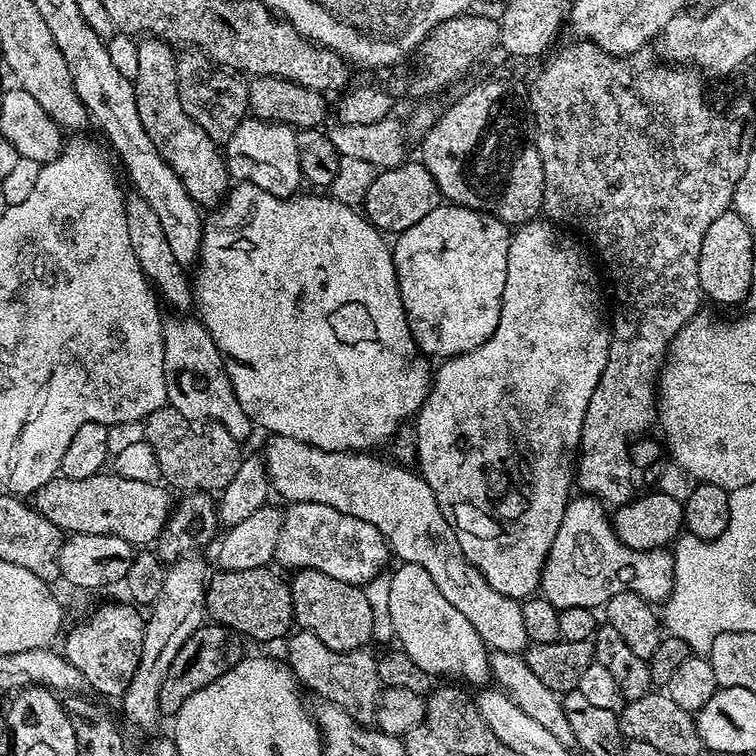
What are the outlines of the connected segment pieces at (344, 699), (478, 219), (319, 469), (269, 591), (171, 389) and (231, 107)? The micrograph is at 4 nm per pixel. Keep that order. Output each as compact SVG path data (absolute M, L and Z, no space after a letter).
M305 635L304 648L292 648L286 655L286 663L295 674L297 681L305 689L313 688L317 693L317 697L324 700L334 702L338 706L342 706L342 710L346 710L346 714L350 714L350 718L354 718L360 724L365 726L371 725L376 719L376 708L380 704L380 694L382 685L378 678L378 670L376 669L377 657L371 656L371 651L361 650L359 652L339 652L338 650L330 650L330 646L326 646L326 642L318 642L318 638Z
M444 202L431 210L426 218L399 233L395 240L391 250L396 281L400 287L400 301L417 349L428 358L451 358L466 354L487 342L498 326L504 301L508 251L512 241L509 225L488 212Z
M269 435L268 445L262 451L262 459L270 477L270 484L285 496L285 501L298 504L325 504L342 514L350 514L367 524L373 524L388 541L388 547L397 561L406 564L417 564L434 578L438 590L442 590L442 598L454 606L465 616L466 622L478 630L485 645L492 652L523 653L530 641L523 625L522 610L517 601L498 594L486 582L486 578L466 558L462 546L456 537L456 529L451 520L444 515L444 511L438 506L436 494L430 490L430 486L424 477L399 463L387 464L379 460L376 454L365 452L327 452L321 448L310 446L306 442L298 442L294 438Z
M268 568L242 572L220 570L208 584L207 615L225 629L241 632L252 640L280 640L294 628L292 589L287 579L279 580Z
M172 314L164 320L164 377L168 391L168 404L178 414L191 420L220 424L235 440L244 442L254 425L238 406L234 386L224 368L225 357L220 355L212 335L199 319L188 314Z
M192 50L185 53L185 56L181 55L177 62L180 79L178 93L182 106L185 107L190 119L193 119L198 126L202 126L202 130L206 130L206 134L216 145L227 145L228 139L238 130L238 126L246 119L246 113L249 111L249 81L232 74L225 74L223 71L211 72L208 68L200 68L206 64L205 57Z

